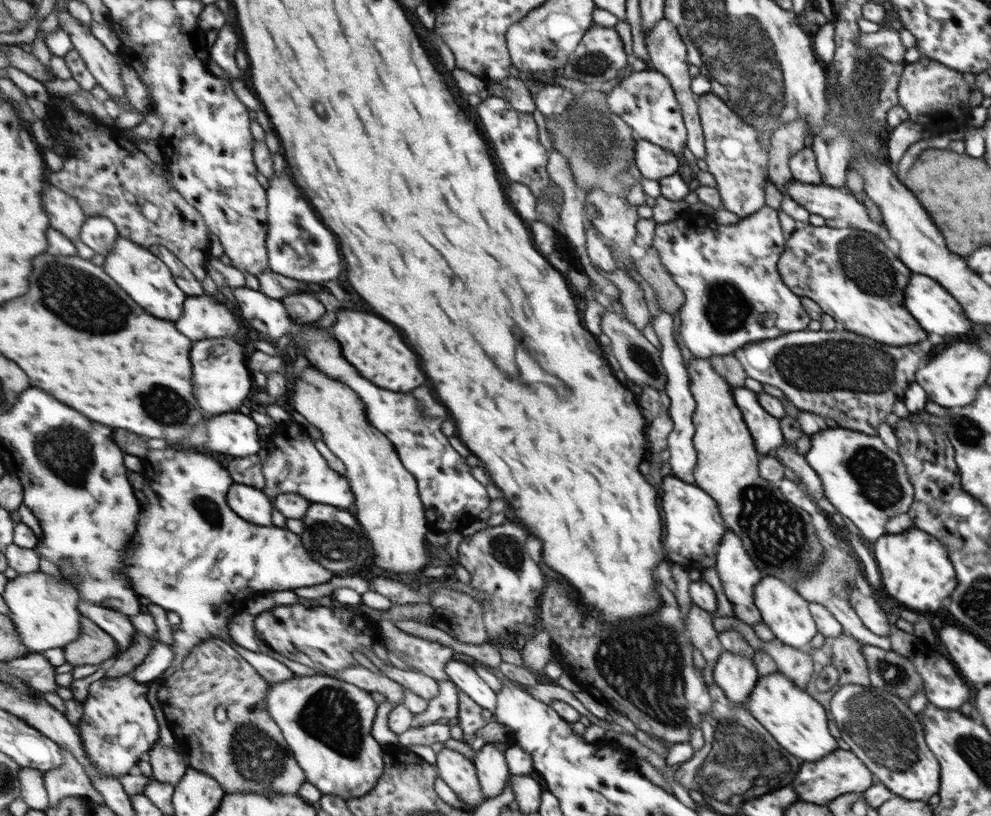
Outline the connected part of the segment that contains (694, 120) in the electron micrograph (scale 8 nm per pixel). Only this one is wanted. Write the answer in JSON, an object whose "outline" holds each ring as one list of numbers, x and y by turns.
{"outline":[[661,17,657,21,657,24,653,28,650,28,648,32,643,32,643,35,644,47,649,55,648,66,651,66,653,70,663,73,668,77,676,92,676,99,680,104,684,124,685,127,687,127,687,148,689,148,689,152,691,152,696,159,701,158,701,160,704,160,706,155,704,151,704,138,696,105,698,95,693,94,690,89,690,80,692,78,689,77,687,73,688,63,686,62,686,46,680,39,675,25,664,17]]}

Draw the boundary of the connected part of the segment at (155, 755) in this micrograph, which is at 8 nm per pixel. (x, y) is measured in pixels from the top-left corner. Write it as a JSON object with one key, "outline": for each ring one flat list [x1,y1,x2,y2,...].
{"outline":[[157,742,149,755,153,770,152,777,158,782,176,786,185,777,189,767,185,766,183,758,175,752,173,746,165,746]]}

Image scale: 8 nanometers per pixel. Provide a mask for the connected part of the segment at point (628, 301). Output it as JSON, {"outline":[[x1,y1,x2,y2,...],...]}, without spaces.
{"outline":[[617,270,613,272,613,276,609,277,609,280,619,292,618,302,623,307,624,316,640,332,647,325,651,316,641,288,631,278,627,278]]}

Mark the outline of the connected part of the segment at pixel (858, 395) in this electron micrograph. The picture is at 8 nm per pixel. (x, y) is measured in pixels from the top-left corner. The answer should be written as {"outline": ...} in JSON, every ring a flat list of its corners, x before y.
{"outline":[[837,327,832,332,804,329,769,341,759,340,733,351,732,355,741,363,747,378,778,388,799,411,829,417,841,428,875,436,875,426,885,422,893,402,903,401,901,394,909,384,893,380,913,380,915,370,933,358,931,352,933,344,927,340,907,348,891,348]]}

